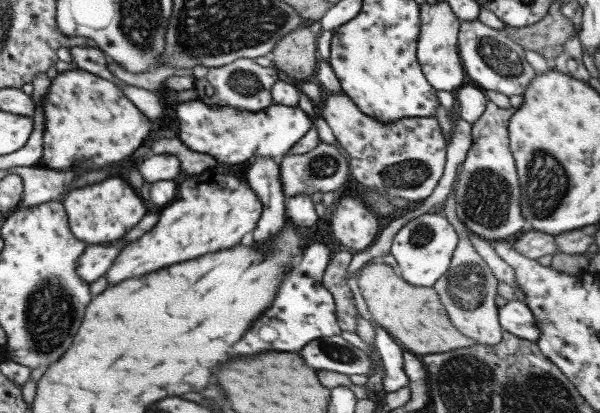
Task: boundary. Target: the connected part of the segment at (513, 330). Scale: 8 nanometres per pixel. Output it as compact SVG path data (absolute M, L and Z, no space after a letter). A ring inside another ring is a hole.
M507 301L503 307L498 308L497 320L503 333L532 342L539 337L537 321L523 302Z

